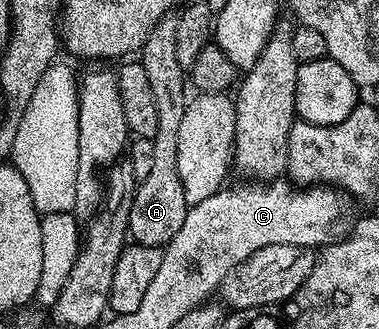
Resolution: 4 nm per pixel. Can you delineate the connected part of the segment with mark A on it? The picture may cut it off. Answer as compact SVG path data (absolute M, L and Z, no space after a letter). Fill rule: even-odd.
M168 16L155 24L149 32L141 51L145 76L153 87L153 100L157 100L157 136L153 140L153 165L149 176L138 179L135 195L127 217L127 232L132 243L141 246L166 246L177 228L185 224L189 203L181 188L181 176L177 172L177 128L181 128L181 116L185 116L188 99L183 98L185 68L177 64L178 17Z

